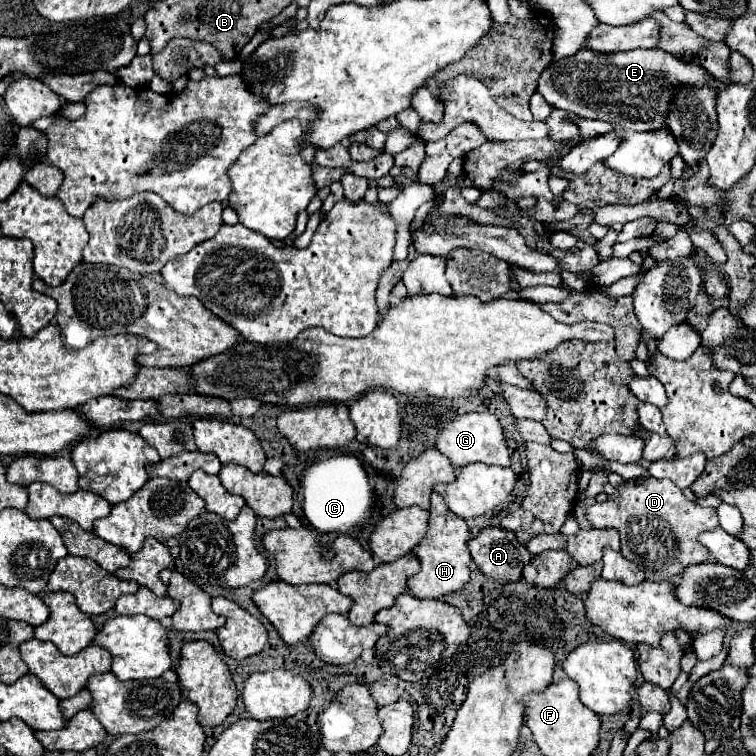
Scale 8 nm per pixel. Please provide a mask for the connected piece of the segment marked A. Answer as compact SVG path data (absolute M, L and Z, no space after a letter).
M484 528L468 546L480 572L500 584L518 582L524 564L532 558L526 546L516 540L516 534L504 528Z

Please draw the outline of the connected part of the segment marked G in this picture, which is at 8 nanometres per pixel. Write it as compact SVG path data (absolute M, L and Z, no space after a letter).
M464 414L450 422L436 438L436 448L452 460L454 466L468 466L472 462L484 462L484 464L498 464L498 466L510 466L510 452L508 442L504 436L504 428L494 414Z

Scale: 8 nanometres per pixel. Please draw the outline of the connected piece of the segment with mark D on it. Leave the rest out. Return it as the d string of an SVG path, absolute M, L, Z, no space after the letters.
M646 476L642 482L622 484L608 502L596 502L586 510L594 528L616 528L622 538L622 554L632 560L648 580L678 582L684 568L692 564L712 562L708 548L698 540L704 532L718 528L716 508L704 508L690 502L672 480L658 480Z

